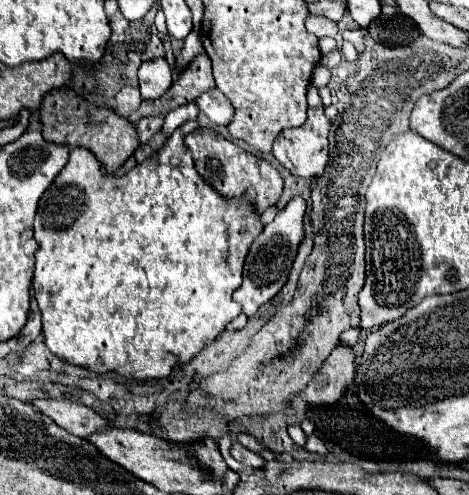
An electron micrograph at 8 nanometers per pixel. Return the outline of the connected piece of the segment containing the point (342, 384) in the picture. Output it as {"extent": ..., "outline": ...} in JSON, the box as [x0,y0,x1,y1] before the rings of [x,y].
{"extent":[305,344,355,404],"outline":[[[337,344],[323,366],[313,374],[305,388],[309,404],[333,404],[341,398],[355,374],[355,350],[347,344]]]}

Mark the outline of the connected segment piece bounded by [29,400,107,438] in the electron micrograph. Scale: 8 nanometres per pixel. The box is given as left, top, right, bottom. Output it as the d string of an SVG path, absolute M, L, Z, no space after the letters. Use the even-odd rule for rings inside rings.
M31 400L33 408L37 408L41 414L49 416L57 426L65 428L73 436L85 438L93 428L105 428L107 420L99 414L95 414L91 408L87 408L81 402L71 400Z

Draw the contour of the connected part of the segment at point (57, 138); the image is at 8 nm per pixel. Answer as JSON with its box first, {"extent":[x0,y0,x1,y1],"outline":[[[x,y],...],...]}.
{"extent":[39,88,137,174],"outline":[[[55,88],[47,96],[43,96],[39,108],[39,120],[41,120],[41,134],[47,142],[69,148],[83,146],[91,150],[99,160],[101,170],[105,170],[107,174],[115,172],[137,148],[137,132],[133,124],[129,124],[115,110],[87,102],[69,88]]]}

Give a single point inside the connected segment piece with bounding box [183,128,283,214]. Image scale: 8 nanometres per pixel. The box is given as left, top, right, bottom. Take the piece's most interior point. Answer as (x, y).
(230, 170)

